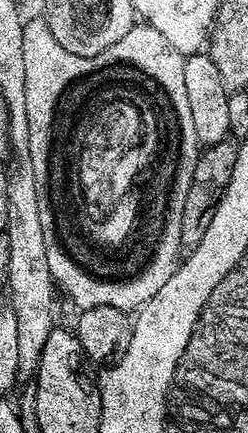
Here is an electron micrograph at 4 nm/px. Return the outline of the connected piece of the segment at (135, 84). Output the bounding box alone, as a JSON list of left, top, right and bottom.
[23,16,203,314]

